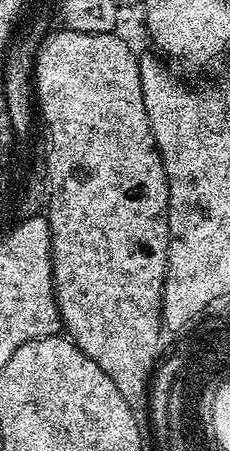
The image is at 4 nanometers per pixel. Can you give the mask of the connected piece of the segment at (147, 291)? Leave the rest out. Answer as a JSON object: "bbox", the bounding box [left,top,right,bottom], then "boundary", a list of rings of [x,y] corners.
{"bbox":[35,30,171,414],"boundary":[[[62,30],[63,32],[52,31],[42,39],[39,51],[35,58],[35,68],[39,71],[39,90],[42,92],[43,108],[46,109],[47,120],[50,120],[51,135],[54,143],[51,144],[51,181],[54,189],[54,199],[51,199],[51,217],[47,219],[47,225],[51,231],[51,284],[55,287],[55,304],[59,308],[59,319],[61,328],[74,344],[79,347],[89,358],[93,358],[93,362],[97,362],[97,366],[101,366],[101,370],[105,370],[105,374],[109,374],[109,378],[113,378],[113,386],[117,386],[117,390],[121,390],[121,398],[125,398],[125,402],[129,402],[129,406],[137,414],[143,414],[149,408],[149,389],[153,383],[153,373],[156,371],[157,365],[160,363],[159,358],[159,335],[165,332],[163,323],[163,287],[165,286],[165,278],[167,277],[167,251],[171,245],[171,231],[167,225],[167,175],[165,174],[165,166],[162,158],[159,157],[159,151],[155,145],[155,133],[151,131],[149,126],[149,118],[145,114],[145,98],[141,94],[141,76],[139,74],[139,61],[136,53],[131,53],[131,48],[125,41],[115,32],[106,32],[105,34],[85,34],[84,32],[73,32],[70,30]]]}

